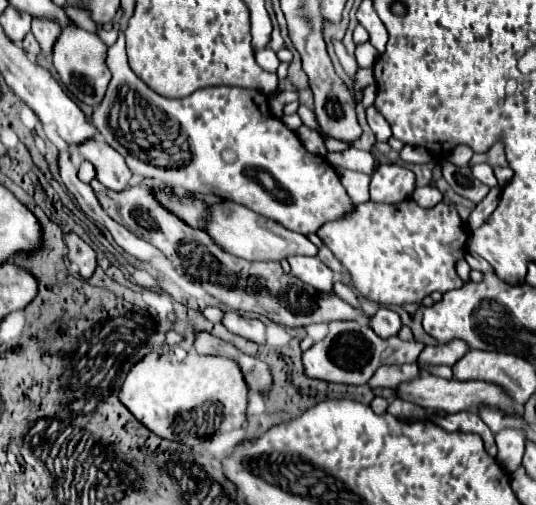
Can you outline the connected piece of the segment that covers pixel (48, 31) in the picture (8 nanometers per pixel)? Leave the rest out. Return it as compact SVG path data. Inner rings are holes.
M34 20L34 22L32 22L32 34L36 36L42 52L44 52L46 56L50 56L52 46L54 46L54 42L56 42L58 36L60 36L60 28L56 26L56 22L36 22L36 20Z

